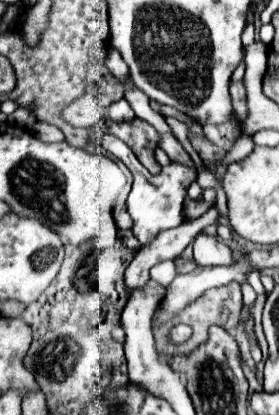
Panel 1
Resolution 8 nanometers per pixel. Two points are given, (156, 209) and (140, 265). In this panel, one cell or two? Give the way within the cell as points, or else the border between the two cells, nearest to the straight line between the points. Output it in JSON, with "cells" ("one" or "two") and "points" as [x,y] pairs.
{"cells":"two","points":[[141,245],[149,244],[158,232],[161,232],[162,230],[176,228],[176,226],[180,226],[180,224],[183,224],[185,221]]}

